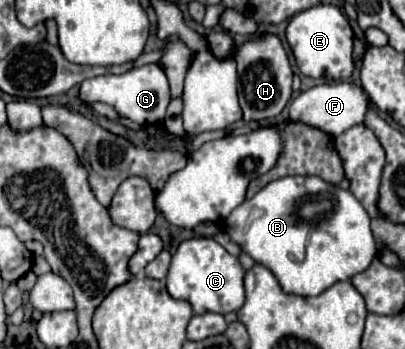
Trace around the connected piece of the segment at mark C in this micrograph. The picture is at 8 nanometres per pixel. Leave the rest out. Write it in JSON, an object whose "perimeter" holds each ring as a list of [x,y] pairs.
{"perimeter":[[[194,236],[184,240],[172,256],[168,272],[168,292],[172,298],[192,304],[194,314],[236,312],[244,304],[244,270],[232,254],[228,254],[214,238]]]}

